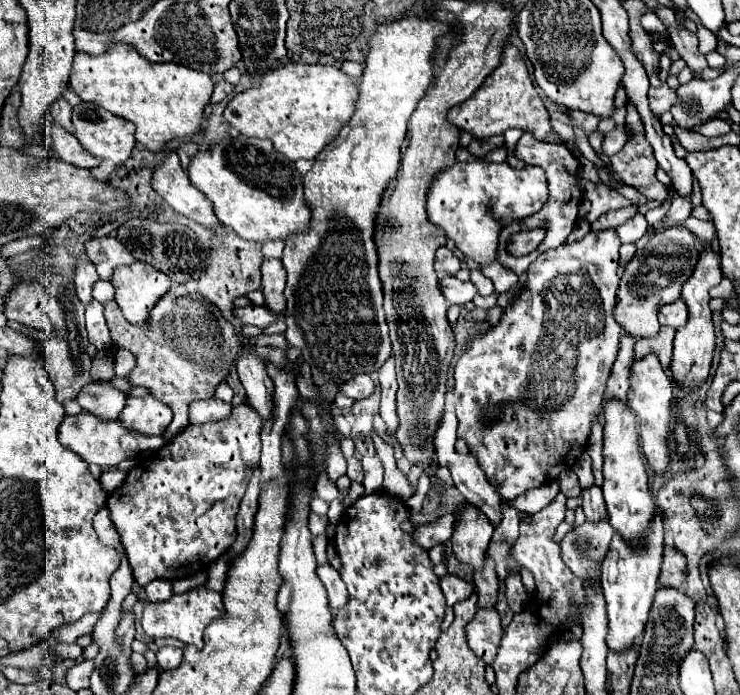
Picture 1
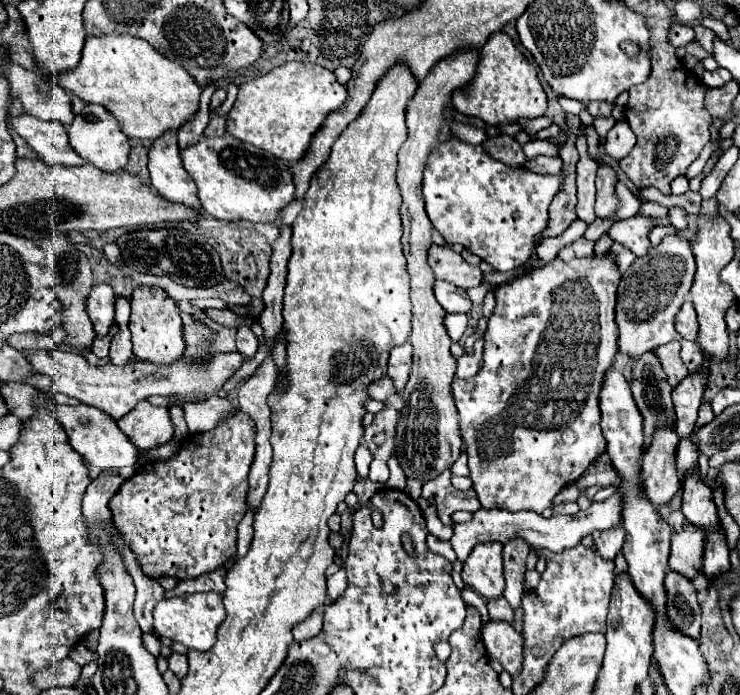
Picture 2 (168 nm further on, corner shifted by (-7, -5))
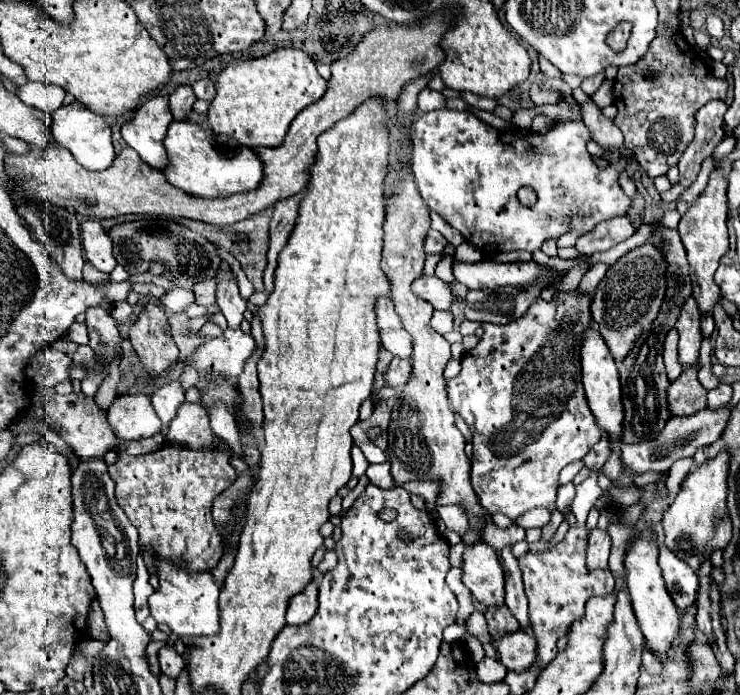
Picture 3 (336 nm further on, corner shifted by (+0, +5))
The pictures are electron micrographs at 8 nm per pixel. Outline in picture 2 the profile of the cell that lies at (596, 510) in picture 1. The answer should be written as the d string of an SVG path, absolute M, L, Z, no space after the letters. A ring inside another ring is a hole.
M612 528L612 532L594 532L594 544L596 544L596 550L598 554L604 558L604 560L614 560L616 554L622 550L622 544L624 544L624 528Z

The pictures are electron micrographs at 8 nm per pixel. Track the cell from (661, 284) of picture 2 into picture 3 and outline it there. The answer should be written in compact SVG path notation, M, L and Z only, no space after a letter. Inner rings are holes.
M643 244L625 256L621 256L613 266L609 266L605 278L599 282L593 294L593 320L599 328L599 334L607 342L613 358L623 360L633 342L641 336L643 330L649 330L653 320L661 310L665 298L665 256L653 244Z

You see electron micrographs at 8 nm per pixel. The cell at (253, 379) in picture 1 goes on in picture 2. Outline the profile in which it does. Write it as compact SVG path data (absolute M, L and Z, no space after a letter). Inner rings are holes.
M238 326L238 332L236 332L236 348L238 352L244 352L244 358L250 360L256 350L258 350L258 340L254 336L254 332L250 330L250 326Z

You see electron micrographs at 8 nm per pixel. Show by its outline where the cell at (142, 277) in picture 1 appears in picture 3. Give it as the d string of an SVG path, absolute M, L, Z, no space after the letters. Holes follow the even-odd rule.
M155 302L143 304L143 310L129 328L129 340L149 374L165 374L179 356L177 344L169 334L167 314Z

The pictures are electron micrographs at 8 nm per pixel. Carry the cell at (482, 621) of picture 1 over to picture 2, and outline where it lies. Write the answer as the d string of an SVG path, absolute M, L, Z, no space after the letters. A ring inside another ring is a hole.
M488 622L482 632L482 642L490 658L496 658L504 670L516 676L522 670L524 638L508 622Z

